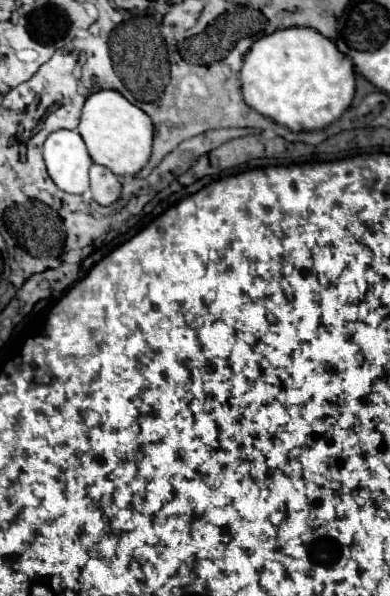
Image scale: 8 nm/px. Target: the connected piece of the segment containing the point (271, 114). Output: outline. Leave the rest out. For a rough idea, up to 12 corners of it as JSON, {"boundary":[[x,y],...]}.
{"boundary":[[313,28],[257,40],[245,104],[293,132],[339,120],[353,62]]}

